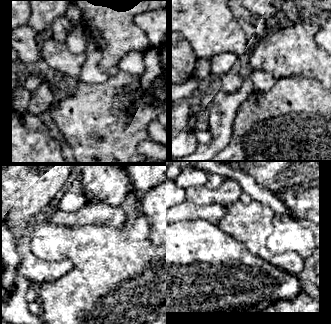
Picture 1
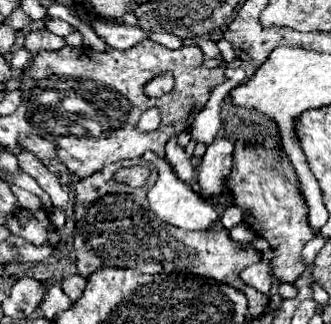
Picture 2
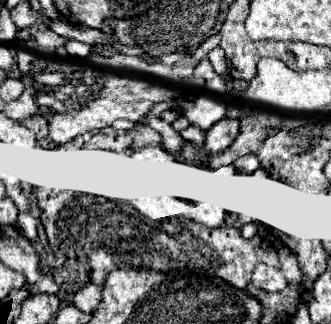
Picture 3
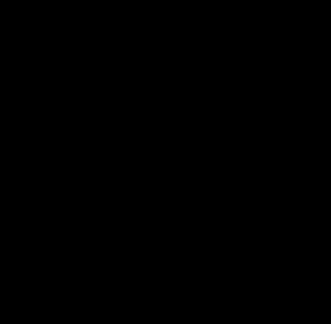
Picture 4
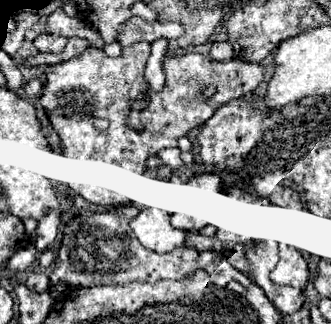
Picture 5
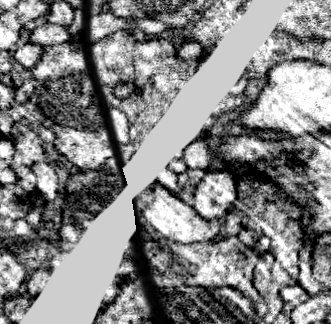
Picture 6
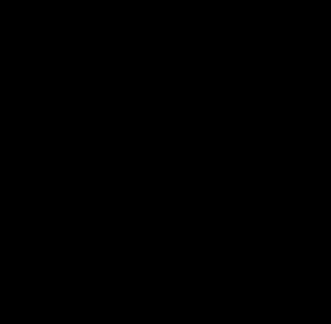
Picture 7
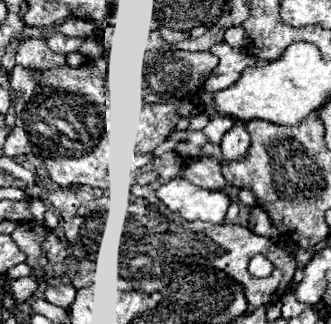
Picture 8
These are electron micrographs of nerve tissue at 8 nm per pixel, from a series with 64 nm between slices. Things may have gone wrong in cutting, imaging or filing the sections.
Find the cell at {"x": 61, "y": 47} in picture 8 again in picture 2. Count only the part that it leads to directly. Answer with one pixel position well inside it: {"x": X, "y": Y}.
{"x": 59, "y": 27}

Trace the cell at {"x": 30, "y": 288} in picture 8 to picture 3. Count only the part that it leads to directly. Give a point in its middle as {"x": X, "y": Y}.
{"x": 37, "y": 310}

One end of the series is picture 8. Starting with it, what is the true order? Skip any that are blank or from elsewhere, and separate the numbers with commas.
8, 3, 2, 6, 5, 1

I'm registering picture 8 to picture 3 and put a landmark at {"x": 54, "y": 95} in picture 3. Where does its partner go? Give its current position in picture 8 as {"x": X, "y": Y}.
{"x": 51, "y": 138}

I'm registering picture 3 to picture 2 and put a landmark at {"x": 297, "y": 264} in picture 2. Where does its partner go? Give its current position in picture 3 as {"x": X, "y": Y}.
{"x": 315, "y": 264}

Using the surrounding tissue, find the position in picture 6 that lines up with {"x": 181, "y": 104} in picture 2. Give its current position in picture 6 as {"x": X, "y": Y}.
{"x": 145, "y": 114}

